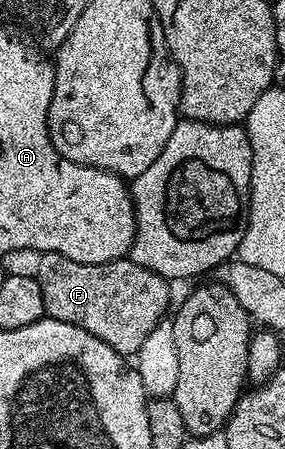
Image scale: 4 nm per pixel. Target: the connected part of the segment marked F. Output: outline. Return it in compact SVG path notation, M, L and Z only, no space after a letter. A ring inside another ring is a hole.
M53 252L39 258L36 277L44 296L45 317L92 332L96 340L104 340L120 355L137 355L140 344L171 309L171 283L148 268L140 268L129 256L108 264L80 264Z

